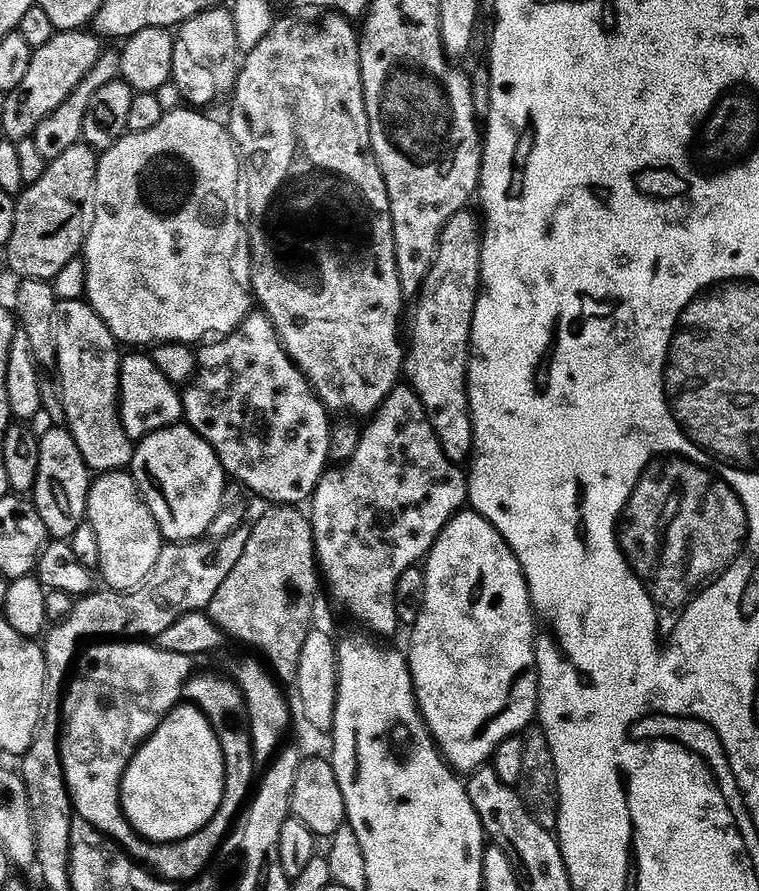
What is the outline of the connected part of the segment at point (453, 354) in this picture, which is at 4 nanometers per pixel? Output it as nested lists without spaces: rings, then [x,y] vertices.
[[[472,210],[454,214],[446,222],[436,256],[412,312],[412,337],[406,340],[403,375],[418,394],[442,446],[442,454],[460,466],[472,454],[472,417],[468,415],[468,357],[476,299],[480,296],[482,224]]]

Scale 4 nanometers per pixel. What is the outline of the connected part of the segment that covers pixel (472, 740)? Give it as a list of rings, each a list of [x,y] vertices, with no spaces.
[[[464,510],[452,517],[452,522],[440,531],[440,536],[429,550],[424,568],[424,601],[420,604],[420,613],[416,616],[416,625],[412,628],[412,645],[406,648],[408,669],[412,675],[412,689],[416,692],[416,705],[424,719],[424,725],[432,739],[436,741],[444,760],[460,774],[471,774],[485,767],[496,752],[499,744],[507,742],[511,736],[519,737],[538,716],[538,680],[535,675],[524,676],[533,671],[536,663],[536,637],[538,620],[532,611],[532,599],[528,593],[528,584],[524,580],[524,571],[507,542],[498,534],[496,527],[474,510]]]

